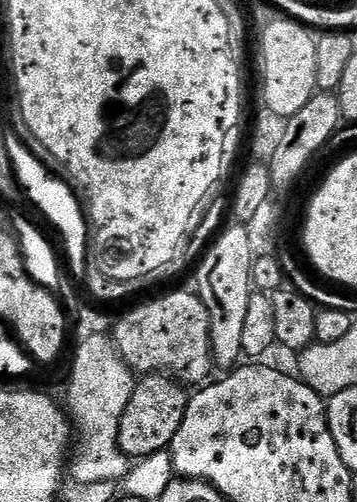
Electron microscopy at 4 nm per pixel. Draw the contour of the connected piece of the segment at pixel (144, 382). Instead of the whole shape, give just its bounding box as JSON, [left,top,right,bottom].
[119,374,188,460]

